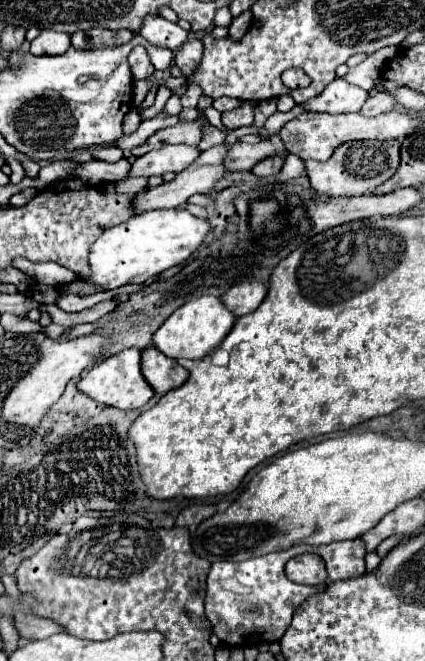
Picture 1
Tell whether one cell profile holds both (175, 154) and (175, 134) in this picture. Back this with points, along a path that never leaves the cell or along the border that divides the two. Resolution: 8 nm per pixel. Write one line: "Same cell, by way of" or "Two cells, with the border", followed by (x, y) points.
Two cells, with the border (137, 157), (142, 157), (149, 153), (149, 151), (154, 151), (170, 144), (199, 146)

